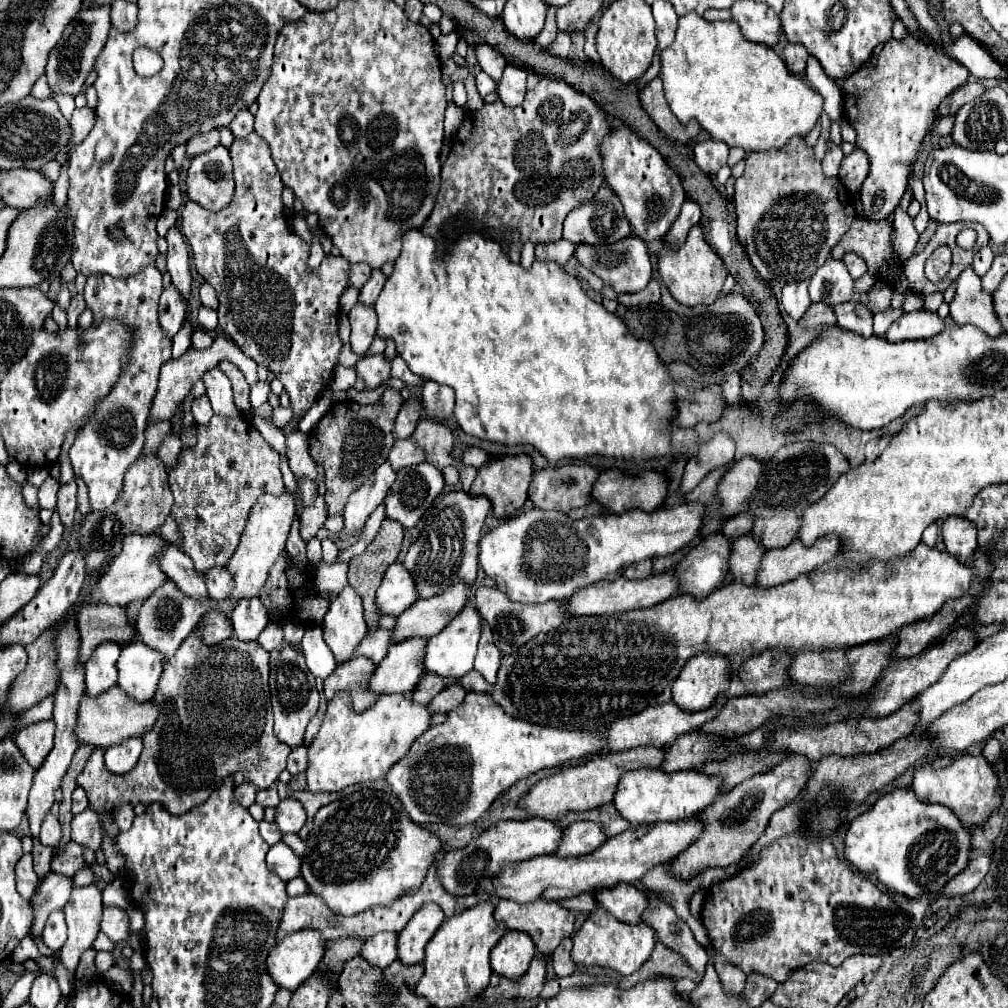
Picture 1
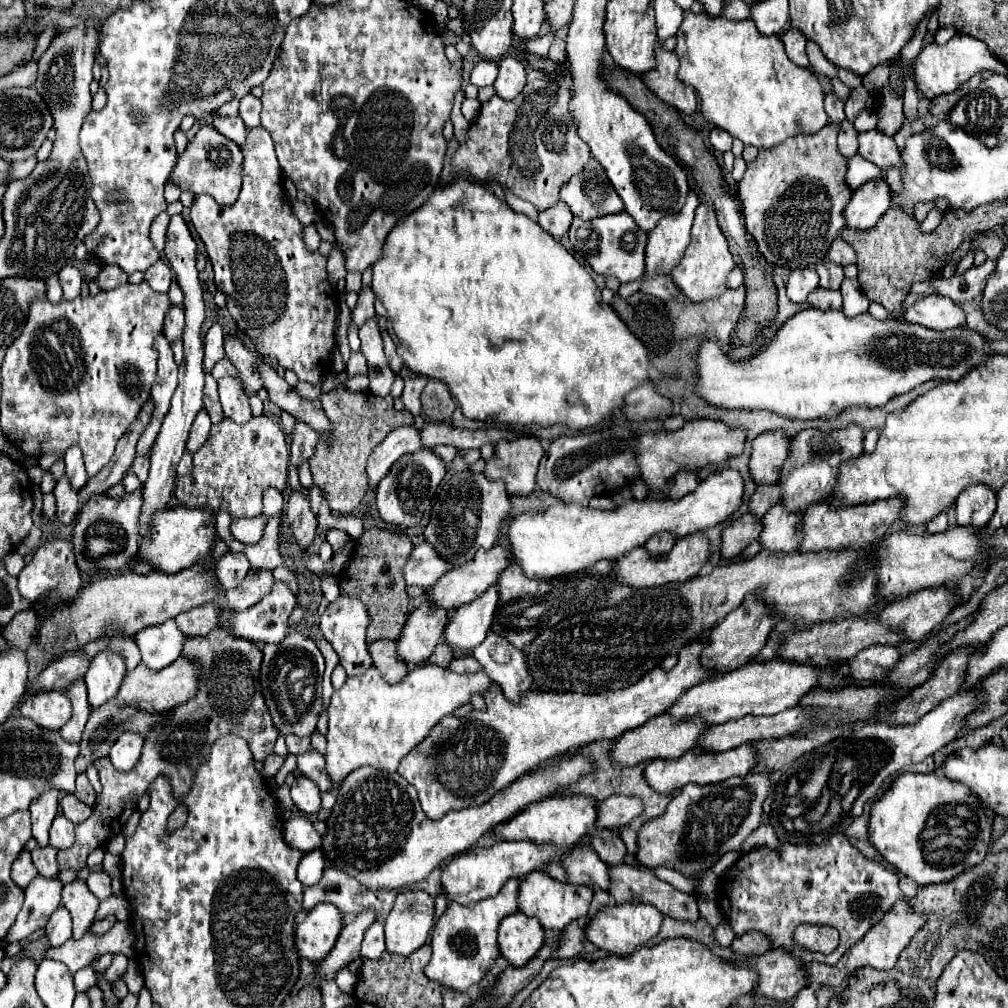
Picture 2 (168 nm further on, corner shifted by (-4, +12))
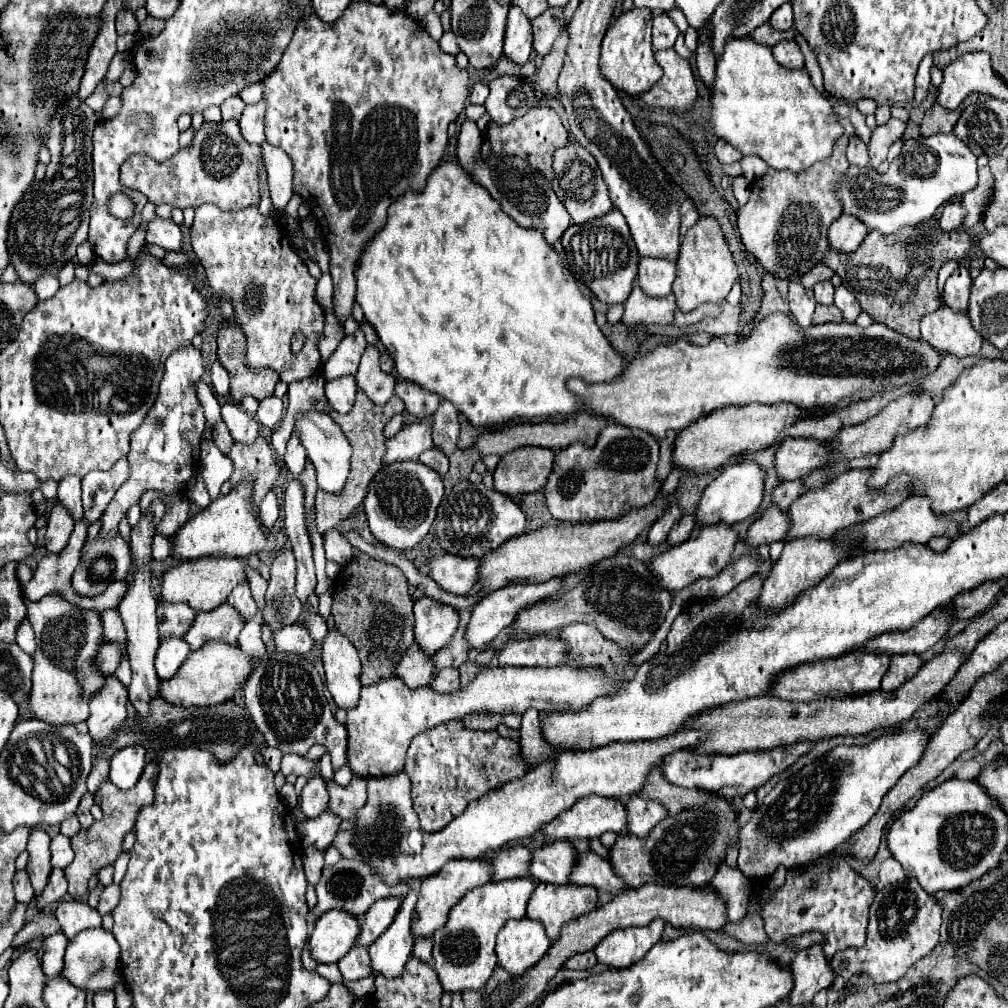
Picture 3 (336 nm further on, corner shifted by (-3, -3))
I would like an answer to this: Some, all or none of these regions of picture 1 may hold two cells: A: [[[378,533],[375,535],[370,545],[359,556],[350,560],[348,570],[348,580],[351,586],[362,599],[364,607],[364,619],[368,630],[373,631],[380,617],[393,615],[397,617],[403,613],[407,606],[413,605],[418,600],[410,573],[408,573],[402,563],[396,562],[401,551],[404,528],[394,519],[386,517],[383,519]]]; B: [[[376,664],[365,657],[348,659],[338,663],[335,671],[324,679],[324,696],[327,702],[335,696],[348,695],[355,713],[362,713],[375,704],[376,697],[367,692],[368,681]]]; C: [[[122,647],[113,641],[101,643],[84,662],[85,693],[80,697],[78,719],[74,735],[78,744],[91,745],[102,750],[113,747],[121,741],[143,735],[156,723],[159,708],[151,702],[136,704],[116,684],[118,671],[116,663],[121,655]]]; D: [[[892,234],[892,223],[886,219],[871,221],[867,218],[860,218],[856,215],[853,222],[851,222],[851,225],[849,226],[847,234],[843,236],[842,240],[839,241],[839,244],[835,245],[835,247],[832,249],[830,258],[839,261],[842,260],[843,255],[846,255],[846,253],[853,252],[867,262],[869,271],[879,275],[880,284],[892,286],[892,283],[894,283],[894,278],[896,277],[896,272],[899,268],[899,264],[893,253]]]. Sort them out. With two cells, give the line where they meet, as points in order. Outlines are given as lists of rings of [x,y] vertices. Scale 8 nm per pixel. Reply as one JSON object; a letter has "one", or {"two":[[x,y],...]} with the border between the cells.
{"A":{"two":[[395,562],[384,571],[375,591],[374,605],[380,616]]},"B":"one","C":{"two":[[116,684],[94,696],[85,692]]},"D":"one"}

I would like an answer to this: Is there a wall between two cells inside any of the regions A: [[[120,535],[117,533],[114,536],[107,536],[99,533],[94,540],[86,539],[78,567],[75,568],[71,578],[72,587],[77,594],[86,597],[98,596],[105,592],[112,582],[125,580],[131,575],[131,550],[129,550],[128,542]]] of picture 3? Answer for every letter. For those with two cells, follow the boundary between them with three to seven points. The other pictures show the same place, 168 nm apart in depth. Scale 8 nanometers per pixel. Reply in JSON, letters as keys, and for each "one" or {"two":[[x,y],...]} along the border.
{"A":"one"}

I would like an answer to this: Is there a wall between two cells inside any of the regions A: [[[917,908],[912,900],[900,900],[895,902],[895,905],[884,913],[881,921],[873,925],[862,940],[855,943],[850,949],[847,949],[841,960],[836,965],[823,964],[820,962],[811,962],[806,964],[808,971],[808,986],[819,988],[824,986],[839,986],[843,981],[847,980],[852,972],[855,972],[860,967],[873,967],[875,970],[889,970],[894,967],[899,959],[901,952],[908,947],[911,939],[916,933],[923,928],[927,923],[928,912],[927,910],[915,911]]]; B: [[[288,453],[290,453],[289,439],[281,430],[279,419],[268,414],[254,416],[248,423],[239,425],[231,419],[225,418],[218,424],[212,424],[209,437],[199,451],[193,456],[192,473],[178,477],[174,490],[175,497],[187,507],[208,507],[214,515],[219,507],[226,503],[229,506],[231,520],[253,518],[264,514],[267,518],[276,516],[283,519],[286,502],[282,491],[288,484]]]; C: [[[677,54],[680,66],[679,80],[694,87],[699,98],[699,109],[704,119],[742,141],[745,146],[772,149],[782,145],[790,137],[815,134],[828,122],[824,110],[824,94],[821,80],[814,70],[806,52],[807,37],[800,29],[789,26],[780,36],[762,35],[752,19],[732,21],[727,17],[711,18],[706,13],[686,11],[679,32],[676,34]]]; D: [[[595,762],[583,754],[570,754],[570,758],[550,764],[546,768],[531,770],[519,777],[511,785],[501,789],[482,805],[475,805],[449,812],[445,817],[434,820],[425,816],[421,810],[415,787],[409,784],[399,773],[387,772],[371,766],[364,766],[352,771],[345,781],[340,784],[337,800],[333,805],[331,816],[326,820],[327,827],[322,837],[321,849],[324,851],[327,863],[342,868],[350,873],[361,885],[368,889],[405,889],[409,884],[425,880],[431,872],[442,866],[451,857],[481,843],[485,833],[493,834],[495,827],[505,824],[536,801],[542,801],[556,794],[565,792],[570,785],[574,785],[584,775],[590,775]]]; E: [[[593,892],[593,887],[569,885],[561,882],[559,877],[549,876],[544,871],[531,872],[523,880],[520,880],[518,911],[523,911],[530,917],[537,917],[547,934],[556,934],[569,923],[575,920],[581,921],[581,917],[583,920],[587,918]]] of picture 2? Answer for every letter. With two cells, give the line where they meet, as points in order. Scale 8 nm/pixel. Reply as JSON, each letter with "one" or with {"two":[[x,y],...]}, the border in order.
{"A":"one","B":{"two":[[281,492],[274,487],[270,487],[262,494],[263,513]]},"C":{"two":[[780,36],[779,38],[786,54],[797,64],[809,68]]},"D":"one","E":"one"}

